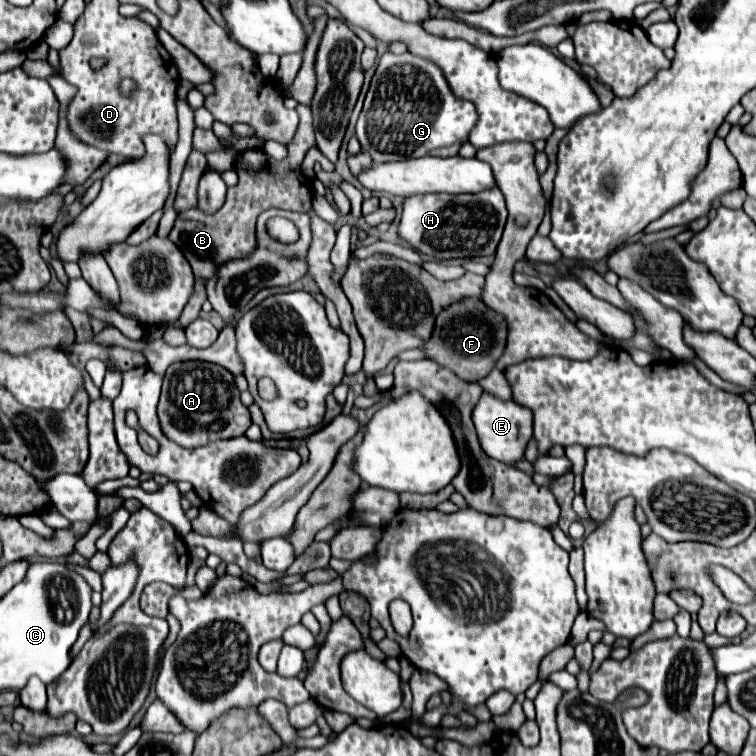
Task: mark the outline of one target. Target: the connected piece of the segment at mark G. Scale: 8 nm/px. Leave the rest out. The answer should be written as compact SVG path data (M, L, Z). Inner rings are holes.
M385 52L377 64L375 76L371 80L371 88L365 96L363 110L357 120L357 138L361 142L361 148L371 154L375 162L395 162L395 160L409 160L409 158L421 158L421 156L455 156L463 142L467 142L467 136L475 124L475 106L467 100L457 98L443 72L435 68L435 64L417 58L409 52L395 56L391 52Z

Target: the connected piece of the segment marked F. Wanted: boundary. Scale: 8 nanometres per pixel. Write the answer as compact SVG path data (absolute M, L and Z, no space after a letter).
M467 298L467 300L459 300L459 302L451 304L449 308L445 308L439 314L435 332L425 342L423 350L427 352L427 356L431 360L453 370L459 378L477 382L493 370L497 358L503 354L505 340L507 340L505 318L501 314L489 310L481 300Z

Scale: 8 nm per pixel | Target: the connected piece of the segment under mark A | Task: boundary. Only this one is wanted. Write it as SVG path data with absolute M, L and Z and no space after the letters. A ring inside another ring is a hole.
M177 362L165 372L159 398L159 420L165 436L187 448L243 436L251 426L249 410L239 400L233 374L209 362Z

